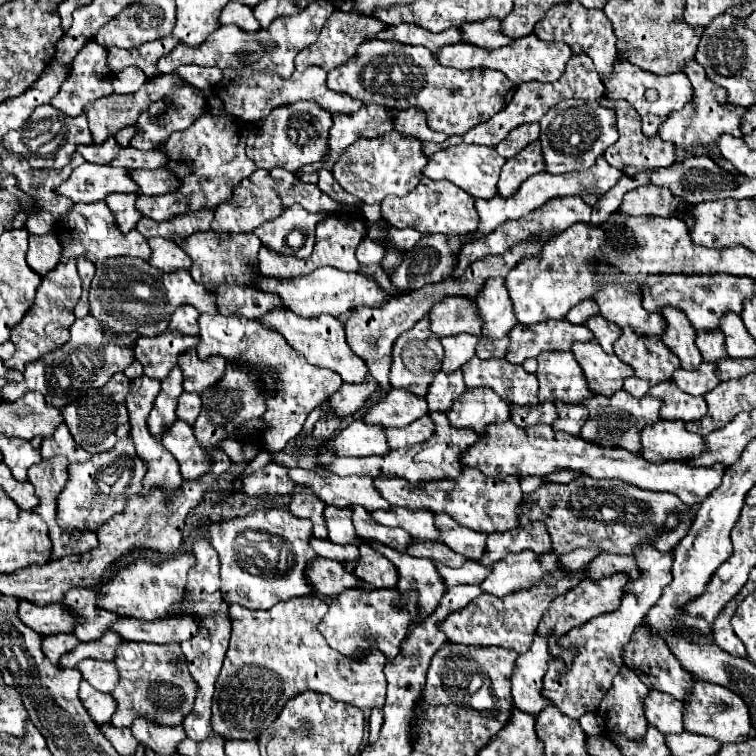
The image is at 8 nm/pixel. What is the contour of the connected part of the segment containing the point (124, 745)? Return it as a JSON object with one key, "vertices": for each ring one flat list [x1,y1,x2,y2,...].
{"vertices":[[109,723,109,725,101,725,101,731,103,731,103,735,107,735,107,739,111,741,111,745,113,745,121,755,135,755,137,741,135,741,135,737,131,735,131,729,119,731,117,727,111,727,111,723]]}

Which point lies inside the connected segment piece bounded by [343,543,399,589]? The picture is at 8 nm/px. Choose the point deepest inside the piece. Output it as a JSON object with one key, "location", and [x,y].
{"location":[375,569]}

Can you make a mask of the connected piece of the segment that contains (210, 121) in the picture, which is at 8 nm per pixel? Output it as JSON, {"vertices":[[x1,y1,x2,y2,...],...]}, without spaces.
{"vertices":[[203,115,203,119,197,119,187,131,177,131,163,143,161,149,165,149,173,163,177,163,177,175,183,181,183,189,173,191,169,195,139,195,137,197,137,209,143,213,143,217,149,217,153,221,169,221,177,215,185,215,189,211,199,209,217,209,223,201,233,197,235,187,257,171,255,163,247,159,245,153,245,139,247,139,247,127,245,121,235,117,219,117,219,115]]}

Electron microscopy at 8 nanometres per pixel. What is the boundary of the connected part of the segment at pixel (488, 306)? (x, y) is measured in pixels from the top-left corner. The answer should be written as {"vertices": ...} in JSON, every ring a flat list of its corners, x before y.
{"vertices":[[503,277,487,279,483,289,475,297,477,315,481,317,481,341,495,341,505,337,511,327,517,325,517,319,511,311,511,301,507,289,503,287]]}

